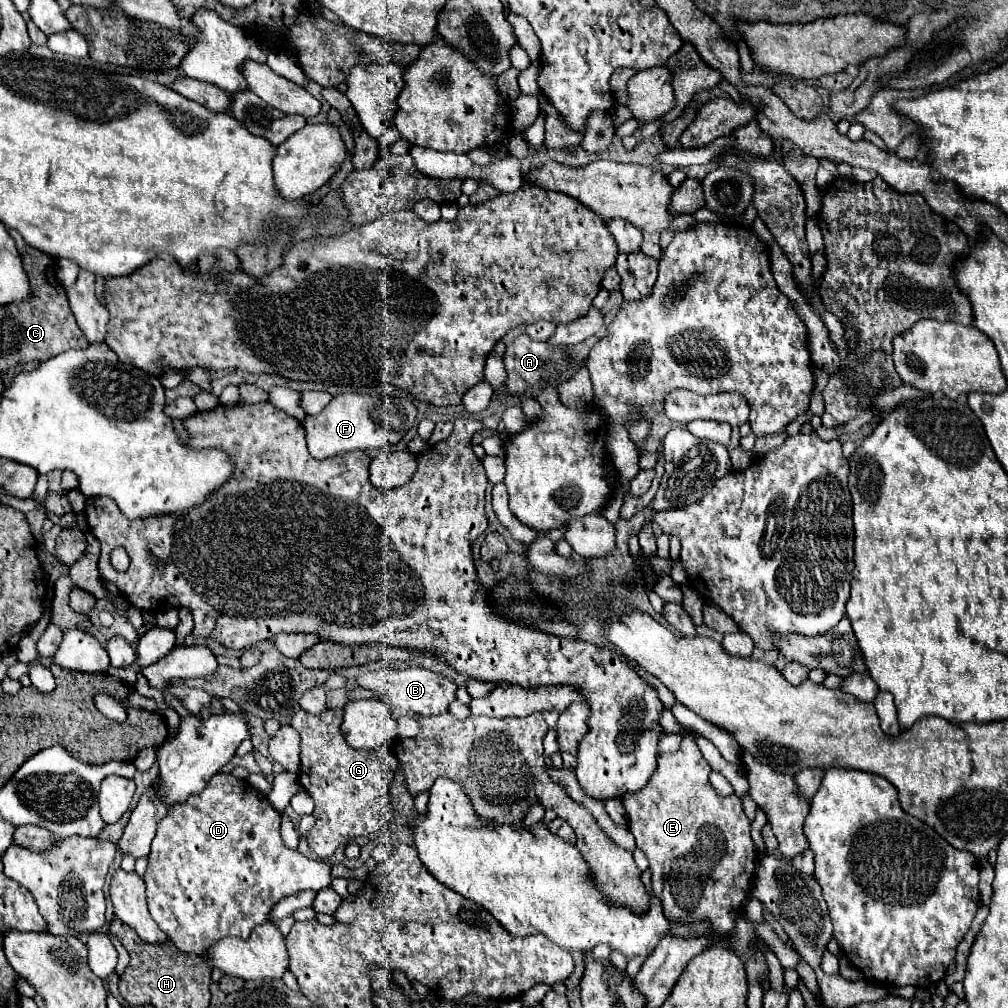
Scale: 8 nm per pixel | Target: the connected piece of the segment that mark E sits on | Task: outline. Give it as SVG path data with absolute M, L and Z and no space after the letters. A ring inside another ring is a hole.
M684 738L674 754L660 754L658 768L648 784L624 796L628 812L628 828L636 838L636 846L648 856L652 870L652 890L662 902L668 922L708 922L712 934L728 934L734 926L738 906L750 894L750 882L756 868L756 846L750 836L750 820L744 814L738 796L720 796L710 780L710 764L704 760L692 738Z

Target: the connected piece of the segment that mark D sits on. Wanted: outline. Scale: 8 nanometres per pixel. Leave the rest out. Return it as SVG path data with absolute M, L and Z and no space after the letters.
M218 772L208 780L208 786L200 794L176 804L158 824L144 874L146 902L150 916L180 950L204 954L208 946L226 936L248 938L254 926L268 920L272 906L282 898L300 890L318 892L330 886L332 866L324 860L304 858L298 850L286 848L280 836L280 822L280 814L250 782L228 772Z

